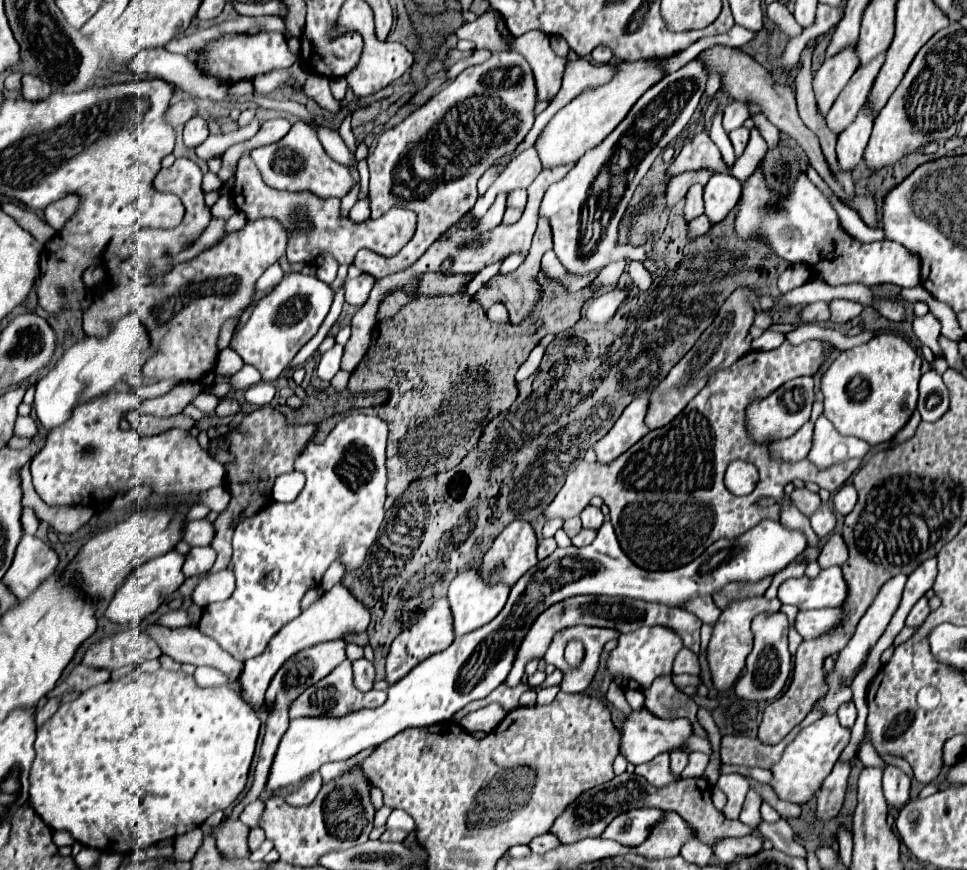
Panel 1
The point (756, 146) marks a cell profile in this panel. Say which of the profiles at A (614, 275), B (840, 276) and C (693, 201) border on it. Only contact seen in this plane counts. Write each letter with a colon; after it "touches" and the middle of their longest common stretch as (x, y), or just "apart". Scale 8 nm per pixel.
A: apart
B: touches (750, 175)
C: apart

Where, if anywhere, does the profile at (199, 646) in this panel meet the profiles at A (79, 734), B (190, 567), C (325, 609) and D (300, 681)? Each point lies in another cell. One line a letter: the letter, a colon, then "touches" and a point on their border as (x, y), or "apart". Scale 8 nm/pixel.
A: touches (232, 689)
B: apart
C: touches (241, 677)
D: apart

